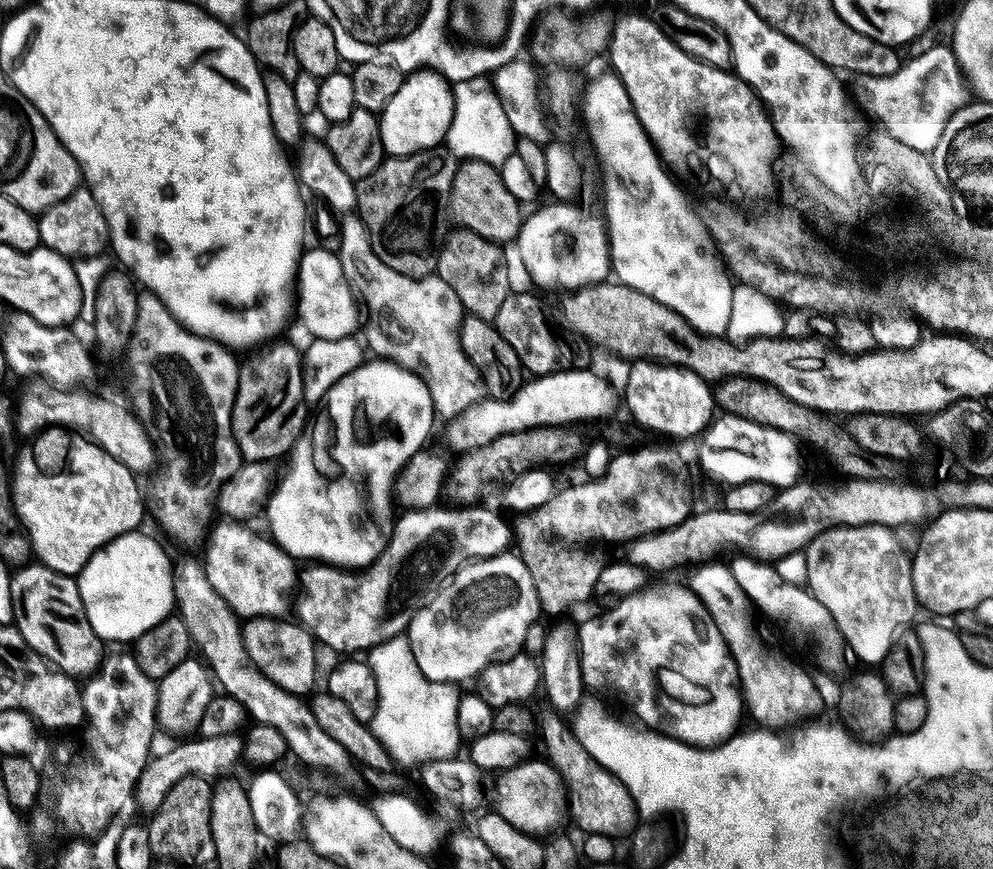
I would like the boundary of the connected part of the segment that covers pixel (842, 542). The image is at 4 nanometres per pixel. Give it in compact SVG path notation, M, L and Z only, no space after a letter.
M842 525L820 532L803 549L808 591L822 602L822 606L826 606L826 610L830 610L830 618L840 631L847 651L852 651L864 666L883 665L886 654L890 654L890 646L894 646L897 636L911 625L908 623L918 613L912 562L907 551L904 553L896 548L892 534L893 529L886 525Z

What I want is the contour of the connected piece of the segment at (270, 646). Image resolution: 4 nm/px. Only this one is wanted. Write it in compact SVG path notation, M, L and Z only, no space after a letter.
M254 616L245 619L242 631L246 654L252 665L270 682L282 686L282 690L290 694L304 698L317 687L315 684L318 644L312 633L299 623L286 624L284 622L286 621L271 616Z

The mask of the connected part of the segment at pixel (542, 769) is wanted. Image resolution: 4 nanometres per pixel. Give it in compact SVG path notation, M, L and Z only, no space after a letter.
M547 759L522 760L513 768L503 769L499 776L494 808L502 818L506 818L506 822L510 822L510 826L518 826L518 830L526 834L544 838L555 833L563 825L560 823L563 822L564 816L566 820L570 812L568 788L558 774L558 770Z

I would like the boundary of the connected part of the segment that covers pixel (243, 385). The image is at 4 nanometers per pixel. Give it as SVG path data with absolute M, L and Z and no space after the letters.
M280 342L269 343L260 350L265 352L257 351L252 354L257 356L250 357L248 361L245 359L240 365L232 411L232 433L245 461L275 462L279 456L280 459L287 457L309 423L310 408L303 396L301 351L298 352L292 344L276 343Z

